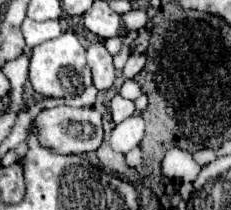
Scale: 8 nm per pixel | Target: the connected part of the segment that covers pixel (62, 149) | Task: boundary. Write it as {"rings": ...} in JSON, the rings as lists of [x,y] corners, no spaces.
{"rings":[[[56,106],[44,110],[34,120],[38,136],[42,144],[52,148],[58,154],[88,154],[102,146],[104,128],[102,128],[102,114],[96,108],[74,108],[74,106]]]}

